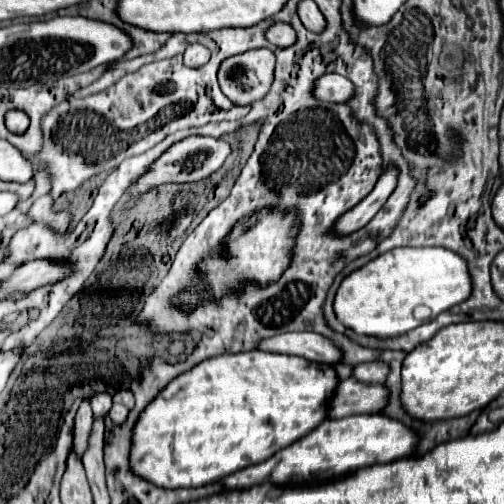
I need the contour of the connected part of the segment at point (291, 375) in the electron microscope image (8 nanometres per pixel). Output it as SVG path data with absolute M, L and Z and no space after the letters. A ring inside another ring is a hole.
M264 350L208 358L174 378L140 414L134 428L130 466L134 474L162 488L198 488L236 470L264 462L278 450L304 438L328 418L330 398L338 388L334 366Z

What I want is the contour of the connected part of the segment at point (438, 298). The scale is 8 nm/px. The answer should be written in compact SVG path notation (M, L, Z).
M440 246L394 248L370 260L342 280L336 292L334 312L348 328L356 330L358 334L392 338L416 328L418 320L425 322L431 318L431 314L432 318L436 318L442 310L464 302L464 298L470 296L470 290L472 286L468 266L452 250Z

